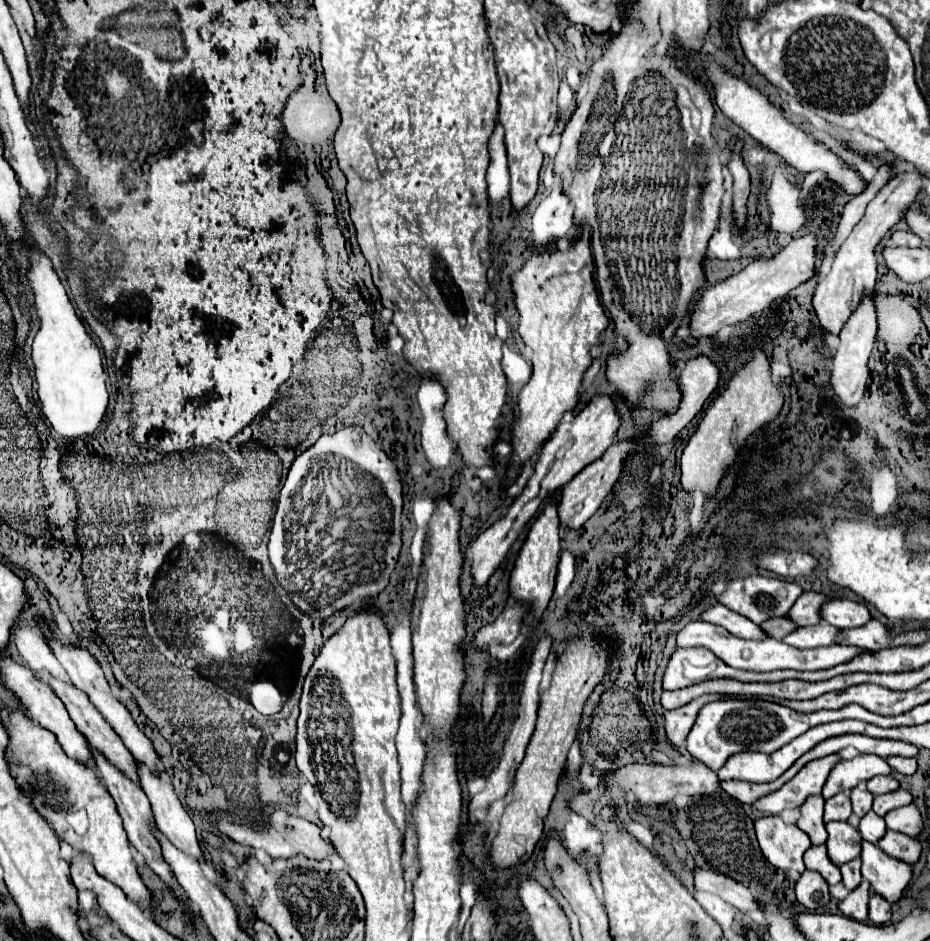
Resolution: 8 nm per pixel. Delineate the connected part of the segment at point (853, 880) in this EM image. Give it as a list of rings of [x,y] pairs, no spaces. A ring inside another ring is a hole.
[[[852,859],[852,861],[844,863],[840,867],[840,871],[842,871],[842,883],[846,885],[846,889],[852,891],[852,889],[856,889],[860,885],[860,881],[862,881],[862,875],[860,875],[860,859]]]

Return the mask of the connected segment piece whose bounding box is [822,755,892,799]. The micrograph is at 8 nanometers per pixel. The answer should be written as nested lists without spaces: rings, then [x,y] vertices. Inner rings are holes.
[[[858,755],[850,761],[840,761],[832,769],[822,795],[824,799],[830,799],[840,791],[848,791],[870,781],[876,775],[892,775],[892,767],[878,755]]]

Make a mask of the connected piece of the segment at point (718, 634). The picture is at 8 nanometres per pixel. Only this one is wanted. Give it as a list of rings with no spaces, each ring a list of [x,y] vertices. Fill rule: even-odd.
[[[690,621],[682,631],[678,631],[676,637],[678,647],[704,647],[710,649],[716,657],[720,657],[724,663],[736,669],[746,671],[774,671],[774,669],[800,669],[800,671],[816,671],[816,669],[830,669],[840,663],[848,663],[854,657],[868,653],[860,647],[848,647],[848,645],[830,645],[830,647],[816,647],[816,649],[796,649],[792,645],[786,645],[778,639],[762,639],[762,641],[746,641],[736,635],[730,635],[724,627],[706,623],[706,621]]]

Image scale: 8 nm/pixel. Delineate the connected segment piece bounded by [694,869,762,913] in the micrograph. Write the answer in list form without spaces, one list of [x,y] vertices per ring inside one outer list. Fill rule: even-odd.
[[[696,869],[694,871],[694,885],[698,891],[708,891],[708,893],[722,897],[726,903],[734,905],[742,913],[762,911],[762,903],[756,901],[756,895],[752,895],[748,891],[748,887],[744,887],[742,883],[738,883],[730,877],[724,877],[720,873]]]

